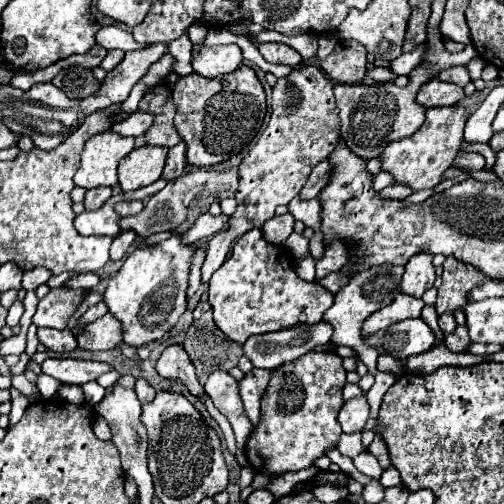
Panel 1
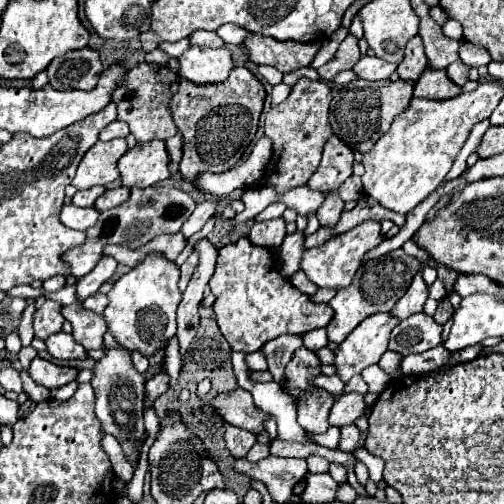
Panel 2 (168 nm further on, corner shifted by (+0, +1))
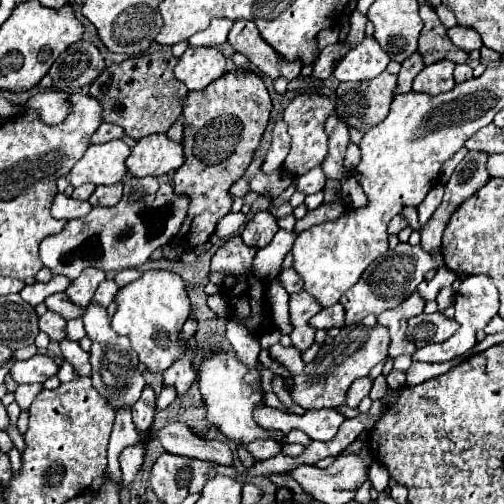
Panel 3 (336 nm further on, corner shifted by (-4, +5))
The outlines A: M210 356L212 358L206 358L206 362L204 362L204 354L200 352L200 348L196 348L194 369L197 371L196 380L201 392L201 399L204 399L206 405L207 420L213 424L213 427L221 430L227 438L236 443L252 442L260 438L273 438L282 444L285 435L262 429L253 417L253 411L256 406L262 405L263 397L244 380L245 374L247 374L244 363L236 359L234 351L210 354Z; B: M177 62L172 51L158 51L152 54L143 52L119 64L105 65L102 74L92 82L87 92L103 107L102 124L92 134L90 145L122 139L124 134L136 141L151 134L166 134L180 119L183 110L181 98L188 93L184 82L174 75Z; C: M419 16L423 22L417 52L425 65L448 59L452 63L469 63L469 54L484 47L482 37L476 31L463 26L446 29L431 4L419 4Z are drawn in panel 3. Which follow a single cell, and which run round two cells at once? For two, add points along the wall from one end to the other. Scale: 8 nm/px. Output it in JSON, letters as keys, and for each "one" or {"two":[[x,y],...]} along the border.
{"A":"one","B":{"two":[[102,121],[118,124],[124,133]]},"C":{"two":[[448,29],[447,35],[449,39],[468,54]]}}

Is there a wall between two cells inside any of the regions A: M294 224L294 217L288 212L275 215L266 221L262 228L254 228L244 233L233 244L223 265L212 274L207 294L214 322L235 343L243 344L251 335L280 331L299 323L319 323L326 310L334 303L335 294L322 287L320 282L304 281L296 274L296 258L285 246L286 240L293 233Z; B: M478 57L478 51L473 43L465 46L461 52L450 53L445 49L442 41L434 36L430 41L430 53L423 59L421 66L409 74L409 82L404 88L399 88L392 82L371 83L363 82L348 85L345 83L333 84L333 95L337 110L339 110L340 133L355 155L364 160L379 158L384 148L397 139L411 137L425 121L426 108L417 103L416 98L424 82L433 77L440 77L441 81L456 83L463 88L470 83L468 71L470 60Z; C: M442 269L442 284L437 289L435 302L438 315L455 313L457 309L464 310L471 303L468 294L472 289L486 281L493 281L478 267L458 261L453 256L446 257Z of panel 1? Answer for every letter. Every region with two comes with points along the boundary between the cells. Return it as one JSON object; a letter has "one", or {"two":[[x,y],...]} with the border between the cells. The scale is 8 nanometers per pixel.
{"A":{"two":[[261,228],[263,236],[269,242],[284,244]]},"B":{"two":[[466,66],[449,66],[439,74],[440,76]]},"C":"one"}

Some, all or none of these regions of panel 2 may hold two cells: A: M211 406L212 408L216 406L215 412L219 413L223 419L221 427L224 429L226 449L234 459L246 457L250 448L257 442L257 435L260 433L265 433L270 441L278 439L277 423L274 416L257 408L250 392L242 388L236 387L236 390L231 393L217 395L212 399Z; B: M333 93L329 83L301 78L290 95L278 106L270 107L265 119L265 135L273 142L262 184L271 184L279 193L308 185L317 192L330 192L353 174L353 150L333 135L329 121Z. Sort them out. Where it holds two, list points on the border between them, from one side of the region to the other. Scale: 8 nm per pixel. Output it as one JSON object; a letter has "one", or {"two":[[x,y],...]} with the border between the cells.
{"A":{"two":[[223,422],[231,423],[235,427],[256,435]]},"B":{"two":[[333,135],[325,142],[320,161],[307,180],[307,183]]}}

